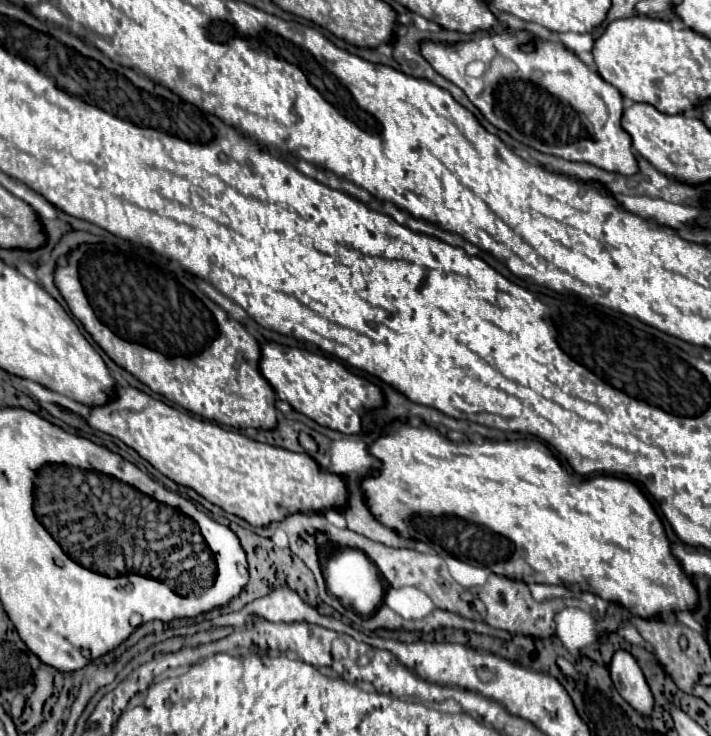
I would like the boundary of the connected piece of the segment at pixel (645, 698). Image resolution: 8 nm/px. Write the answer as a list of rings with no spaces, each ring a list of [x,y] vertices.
[[[619,649],[609,663],[609,671],[619,695],[629,701],[633,709],[643,715],[649,715],[653,709],[653,695],[635,659],[627,651]]]

